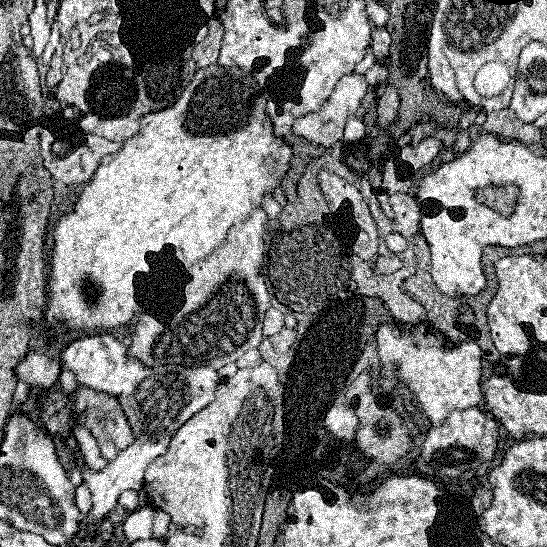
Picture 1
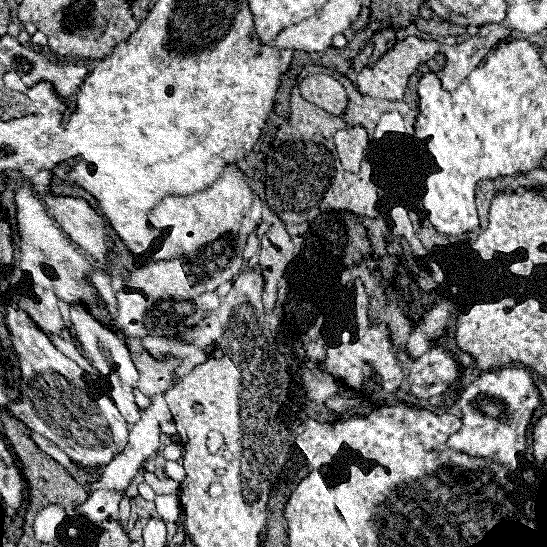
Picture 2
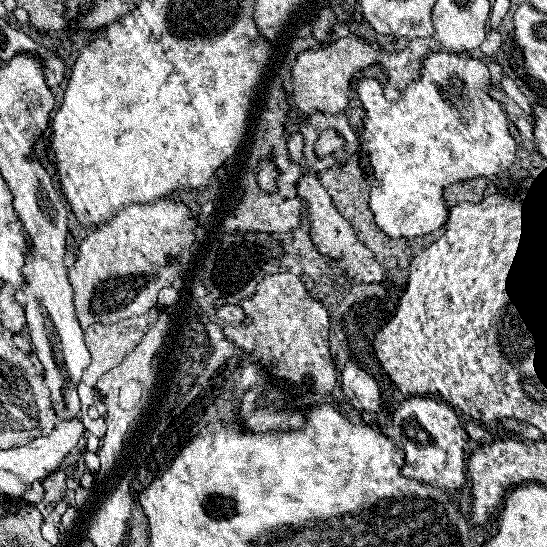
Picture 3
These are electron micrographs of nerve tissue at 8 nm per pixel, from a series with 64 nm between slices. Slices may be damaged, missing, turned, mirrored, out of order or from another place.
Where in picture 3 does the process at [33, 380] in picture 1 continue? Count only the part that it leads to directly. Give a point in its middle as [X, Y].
[12, 316]

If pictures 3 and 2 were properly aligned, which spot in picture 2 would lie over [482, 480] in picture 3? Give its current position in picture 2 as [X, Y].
[536, 442]

